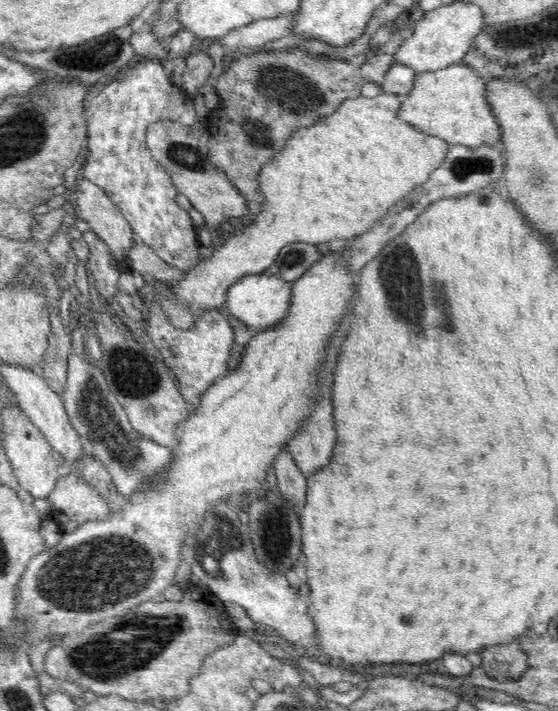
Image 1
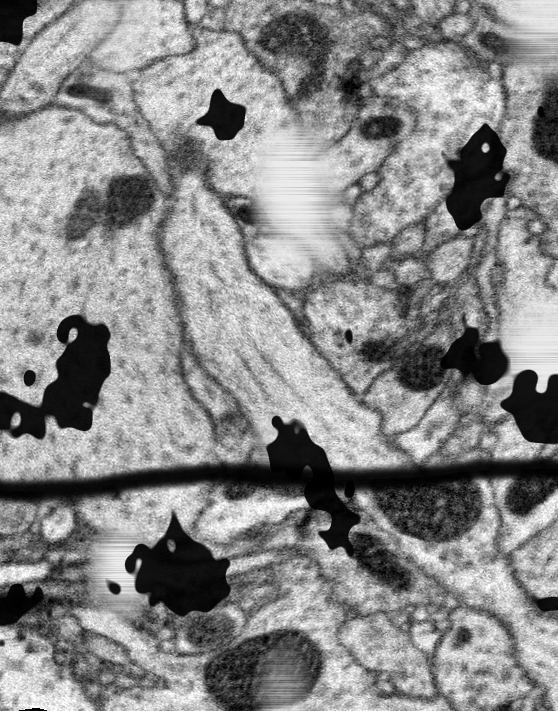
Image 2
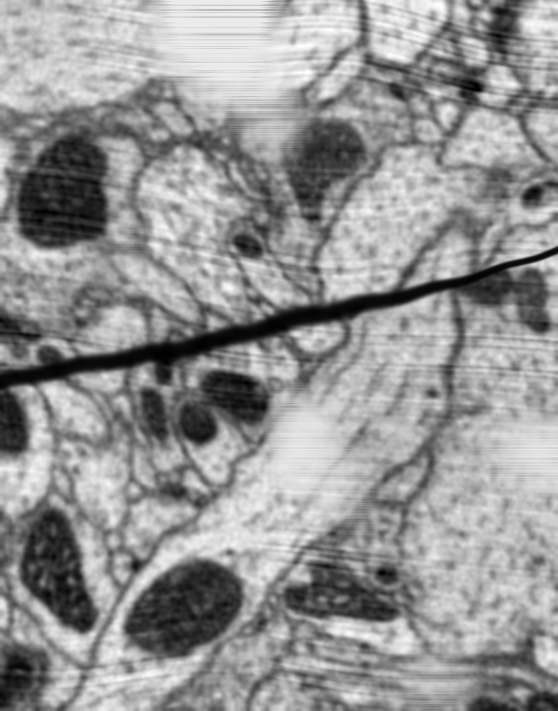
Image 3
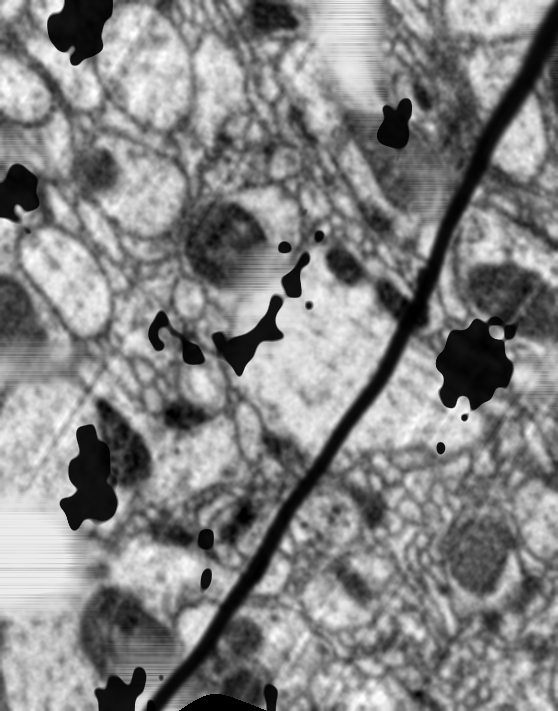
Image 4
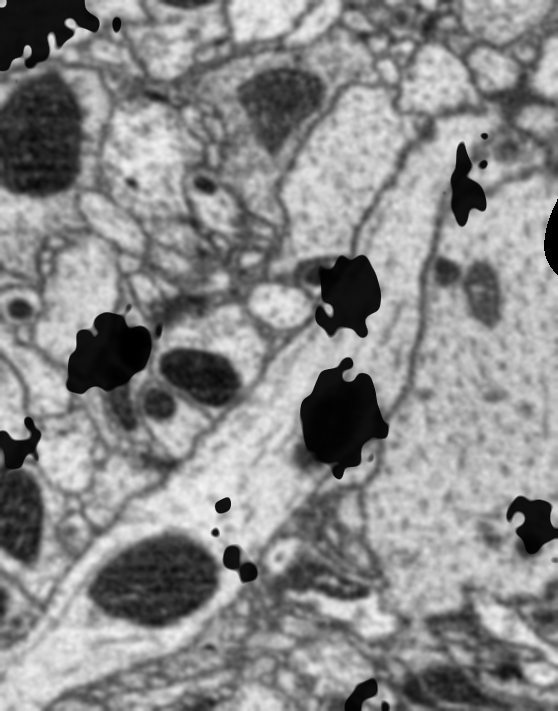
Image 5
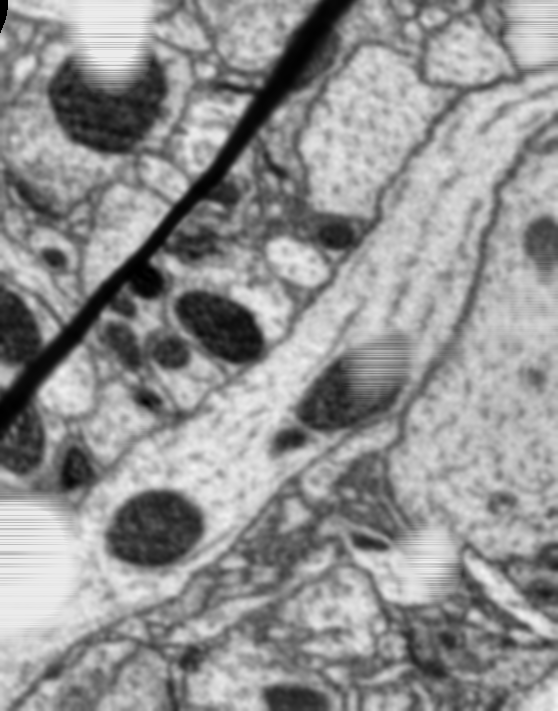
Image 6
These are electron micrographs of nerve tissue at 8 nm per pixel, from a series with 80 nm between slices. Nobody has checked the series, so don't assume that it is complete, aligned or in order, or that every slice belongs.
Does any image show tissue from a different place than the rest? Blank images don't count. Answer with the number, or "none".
4

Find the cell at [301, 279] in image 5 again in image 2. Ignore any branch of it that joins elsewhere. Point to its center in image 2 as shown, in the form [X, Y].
[249, 218]

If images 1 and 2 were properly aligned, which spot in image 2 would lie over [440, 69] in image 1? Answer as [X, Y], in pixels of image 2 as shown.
[156, 0]

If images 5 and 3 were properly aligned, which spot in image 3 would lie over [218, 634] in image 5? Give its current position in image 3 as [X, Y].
[236, 658]

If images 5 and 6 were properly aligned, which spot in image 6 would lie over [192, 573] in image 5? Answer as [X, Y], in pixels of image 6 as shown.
[185, 523]

